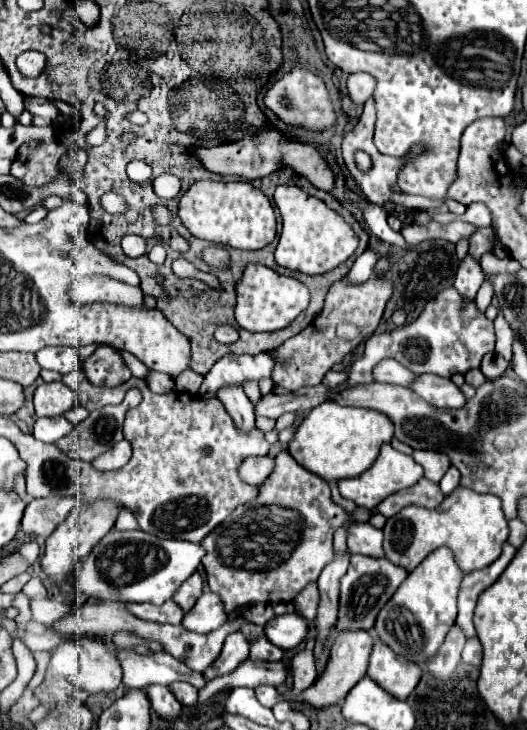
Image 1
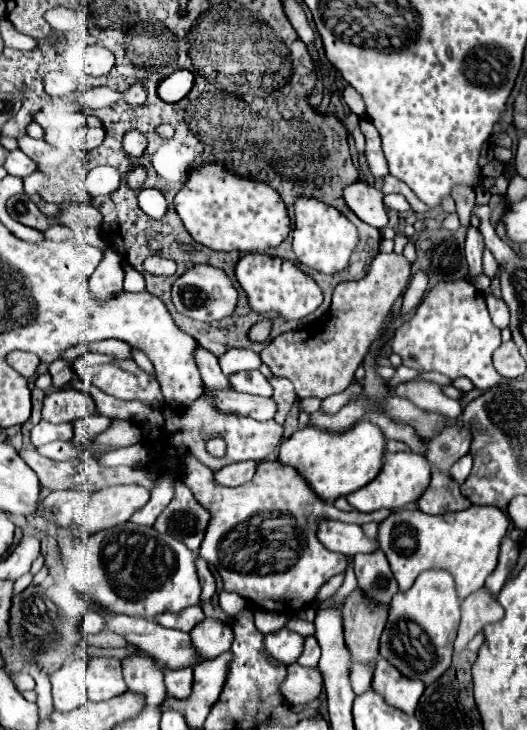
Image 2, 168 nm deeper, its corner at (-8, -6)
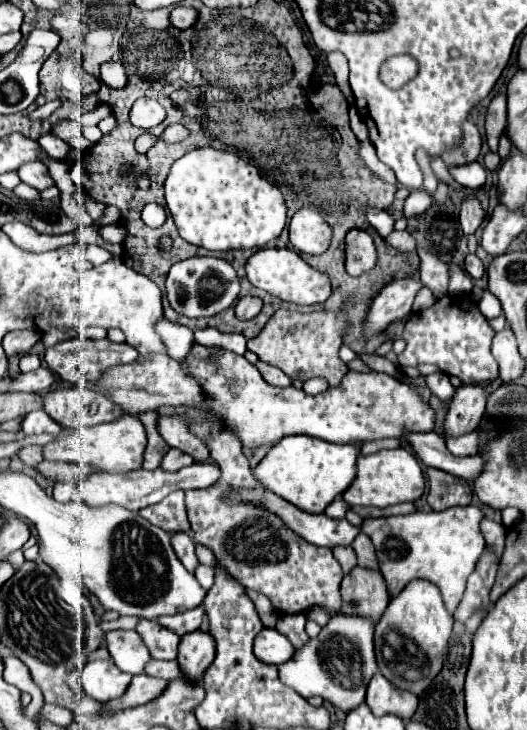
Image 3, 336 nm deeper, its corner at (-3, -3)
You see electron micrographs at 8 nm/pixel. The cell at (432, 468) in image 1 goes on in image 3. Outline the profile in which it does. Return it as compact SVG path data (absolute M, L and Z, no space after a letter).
M461 384L455 390L453 402L447 410L445 432L451 436L459 436L475 430L483 418L487 396L489 392L483 384Z

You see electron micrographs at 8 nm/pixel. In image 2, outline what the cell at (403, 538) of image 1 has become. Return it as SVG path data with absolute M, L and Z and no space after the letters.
M470 505L464 511L426 515L418 509L394 511L388 519L380 523L378 541L380 549L390 561L392 573L400 585L400 591L412 587L414 579L426 569L448 569L456 579L456 589L460 599L484 587L486 577L496 569L500 541L508 533L510 519L504 511L496 507Z

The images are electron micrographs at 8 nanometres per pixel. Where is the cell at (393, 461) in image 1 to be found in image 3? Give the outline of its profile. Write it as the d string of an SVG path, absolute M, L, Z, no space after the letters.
M405 448L381 450L377 454L359 456L357 462L357 480L351 482L351 488L343 492L343 500L349 506L393 506L401 502L413 502L425 492L425 474L417 458Z

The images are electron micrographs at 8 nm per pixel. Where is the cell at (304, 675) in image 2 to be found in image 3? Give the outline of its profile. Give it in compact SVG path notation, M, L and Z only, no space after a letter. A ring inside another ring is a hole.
M337 616L331 618L327 626L315 638L309 638L301 650L293 654L291 660L279 666L279 678L285 686L293 688L303 698L321 696L345 714L357 708L365 700L365 690L377 672L375 650L373 650L375 622L363 620L363 616ZM321 644L321 652L319 652Z

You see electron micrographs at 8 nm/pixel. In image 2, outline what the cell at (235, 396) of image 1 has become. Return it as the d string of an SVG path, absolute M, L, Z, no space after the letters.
M198 347L196 349L196 363L200 367L202 381L208 389L232 389L228 383L228 377L220 371L218 359L210 351Z

